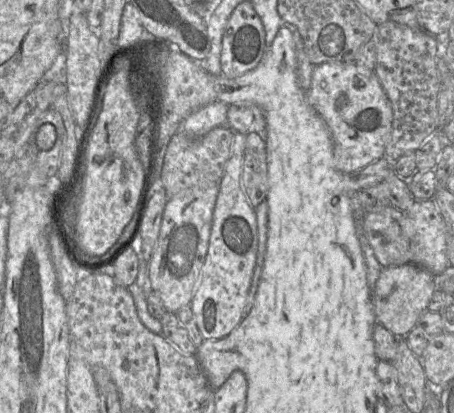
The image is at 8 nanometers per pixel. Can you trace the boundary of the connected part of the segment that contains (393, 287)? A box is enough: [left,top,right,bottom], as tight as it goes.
[371,264,435,338]

